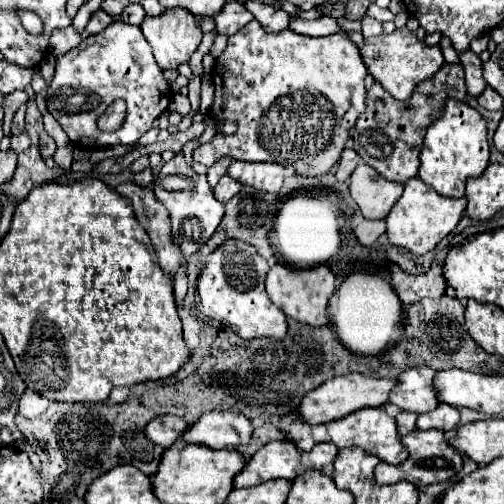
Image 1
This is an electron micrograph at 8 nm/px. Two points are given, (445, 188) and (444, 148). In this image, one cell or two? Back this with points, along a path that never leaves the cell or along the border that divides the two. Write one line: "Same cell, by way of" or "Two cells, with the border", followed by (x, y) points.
Same cell, by way of (452, 179)

